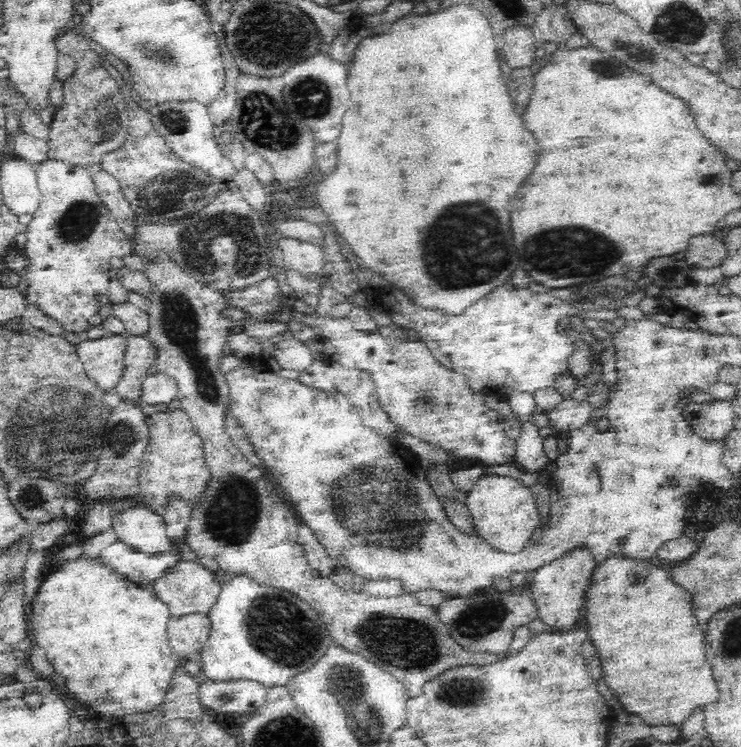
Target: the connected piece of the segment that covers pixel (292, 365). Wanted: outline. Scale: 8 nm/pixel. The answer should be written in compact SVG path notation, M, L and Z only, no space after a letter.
M279 337L275 340L274 346L272 356L280 363L282 368L300 372L315 360L310 347L304 341L295 337L284 339Z

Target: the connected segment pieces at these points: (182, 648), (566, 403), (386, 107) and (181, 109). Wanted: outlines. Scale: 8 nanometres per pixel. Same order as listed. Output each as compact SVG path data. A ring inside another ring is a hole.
M191 614L171 618L167 622L167 639L173 650L184 661L198 660L209 638L210 622L206 614Z
M566 397L562 404L550 411L553 434L556 436L559 430L582 430L592 420L594 409L588 399L574 402L571 397Z
M458 4L450 10L406 17L394 21L392 28L374 38L366 38L356 52L356 64L350 68L348 88L352 92L352 106L342 118L342 132L338 136L338 162L330 174L316 175L312 179L317 204L325 211L327 220L332 223L345 243L345 250L351 254L358 266L370 270L384 278L387 286L404 292L420 308L444 311L452 316L460 316L468 306L490 294L492 290L508 283L512 274L520 268L520 260L512 242L510 232L510 208L514 194L532 174L538 162L536 138L522 124L522 118L514 114L512 100L506 92L506 69L498 60L496 47L499 38L494 36L488 19L475 8ZM486 214L486 228L482 226L480 216Z
M163 103L154 105L150 113L155 131L176 158L190 164L192 168L200 168L200 172L224 184L232 181L236 166L220 147L223 141L214 134L215 124L209 116L208 107L198 103Z

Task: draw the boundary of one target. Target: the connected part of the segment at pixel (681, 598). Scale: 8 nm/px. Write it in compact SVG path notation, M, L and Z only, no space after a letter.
M640 559L608 560L592 574L584 606L584 618L590 625L588 636L600 654L600 668L606 684L618 696L626 712L640 716L651 727L682 724L700 706L720 696L712 664L704 652L704 628L692 620L688 612L690 595L674 587L665 571Z

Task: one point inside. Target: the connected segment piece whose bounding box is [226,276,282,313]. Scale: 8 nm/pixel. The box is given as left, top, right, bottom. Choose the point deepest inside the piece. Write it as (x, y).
(264, 297)

